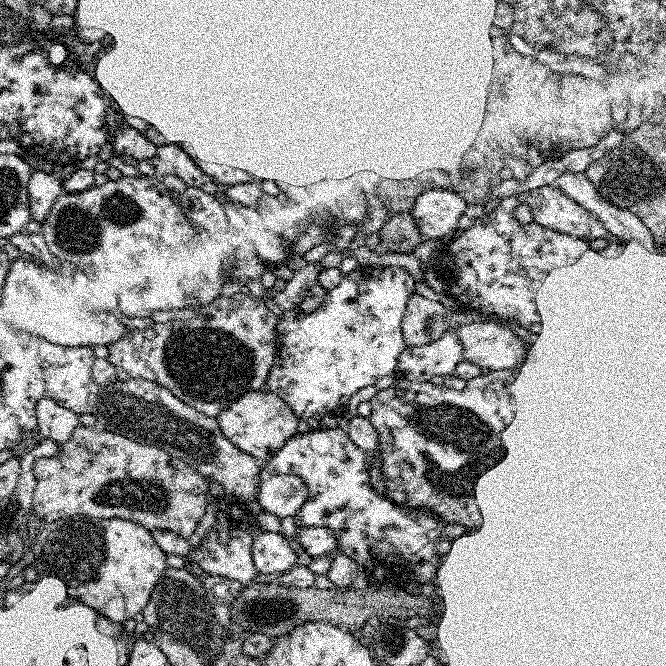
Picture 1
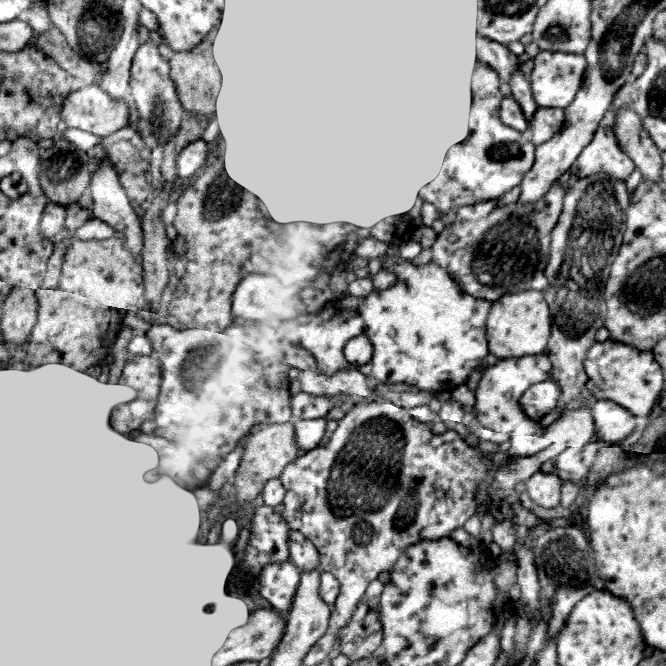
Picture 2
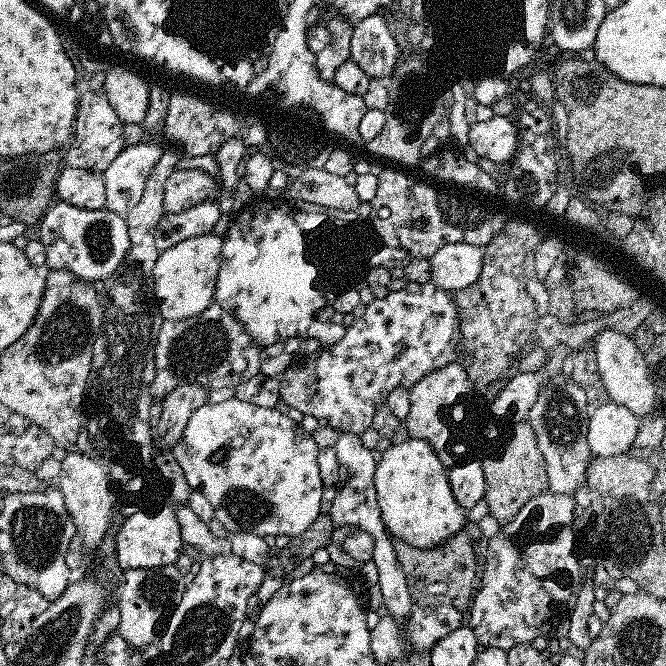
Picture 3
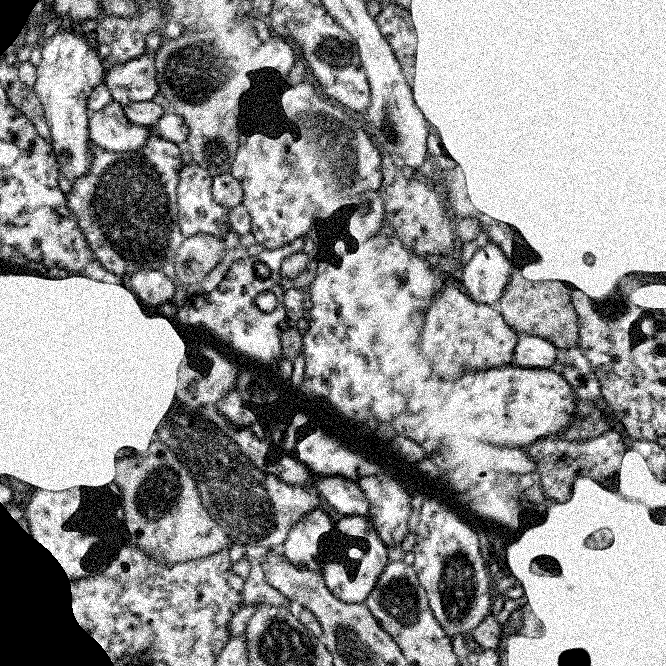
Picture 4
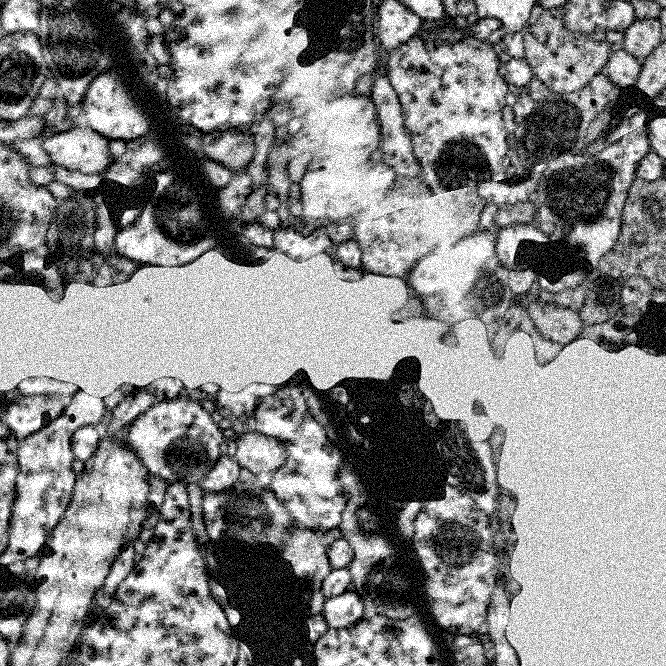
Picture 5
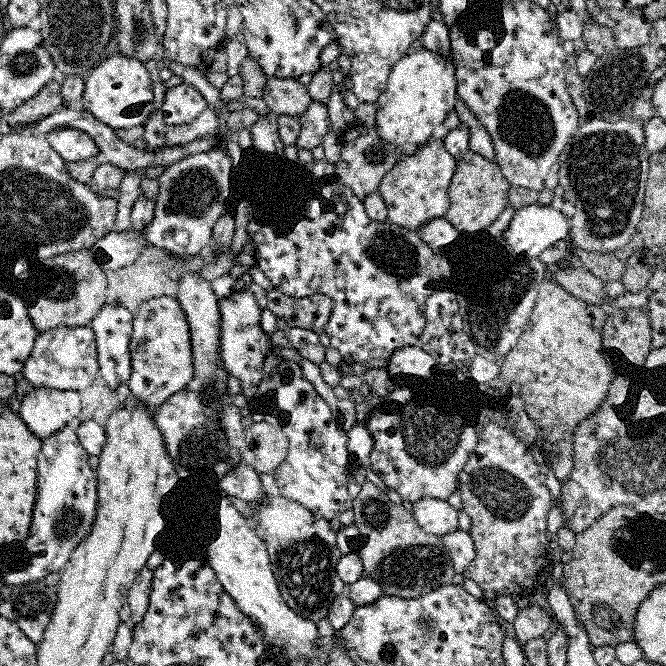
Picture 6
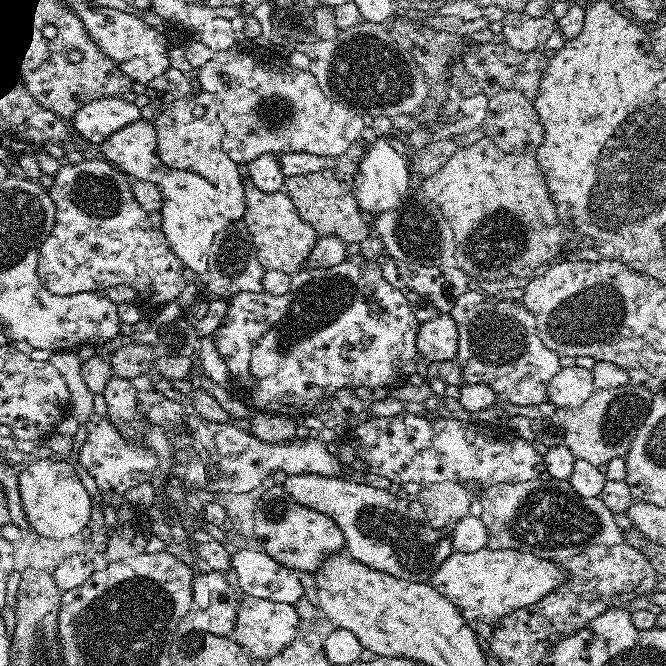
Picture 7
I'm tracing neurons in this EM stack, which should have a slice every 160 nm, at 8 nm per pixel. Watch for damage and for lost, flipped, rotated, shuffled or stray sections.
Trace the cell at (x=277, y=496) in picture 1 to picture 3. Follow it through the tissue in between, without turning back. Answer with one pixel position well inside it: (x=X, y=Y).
(x=183, y=189)

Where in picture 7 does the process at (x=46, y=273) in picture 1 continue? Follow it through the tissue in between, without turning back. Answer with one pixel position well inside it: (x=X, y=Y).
(x=57, y=506)

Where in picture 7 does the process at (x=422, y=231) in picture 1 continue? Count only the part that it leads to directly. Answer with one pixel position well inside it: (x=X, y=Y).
(x=437, y=339)

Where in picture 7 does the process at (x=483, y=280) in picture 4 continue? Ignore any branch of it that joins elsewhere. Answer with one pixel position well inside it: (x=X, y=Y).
(x=330, y=252)

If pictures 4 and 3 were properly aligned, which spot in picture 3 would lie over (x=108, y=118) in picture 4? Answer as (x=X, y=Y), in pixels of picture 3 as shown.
(x=327, y=70)

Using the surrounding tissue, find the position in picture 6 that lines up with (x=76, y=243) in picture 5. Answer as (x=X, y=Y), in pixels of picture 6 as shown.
(x=103, y=233)

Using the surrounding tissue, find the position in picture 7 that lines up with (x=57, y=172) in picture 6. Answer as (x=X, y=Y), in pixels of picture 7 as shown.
(x=101, y=588)

